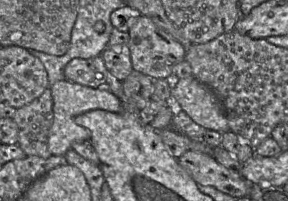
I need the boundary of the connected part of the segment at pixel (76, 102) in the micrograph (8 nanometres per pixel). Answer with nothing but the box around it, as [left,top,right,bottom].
[48,79,123,156]

